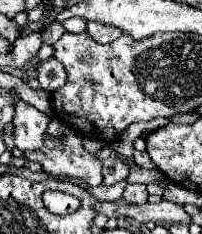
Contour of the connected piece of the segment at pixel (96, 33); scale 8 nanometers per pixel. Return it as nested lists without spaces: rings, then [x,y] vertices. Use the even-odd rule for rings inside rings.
[[[86,24],[86,34],[100,44],[108,44],[116,40],[122,32],[114,32],[114,28],[98,28],[98,24]]]

